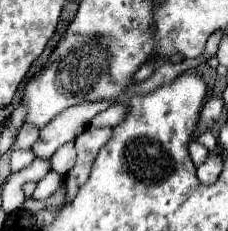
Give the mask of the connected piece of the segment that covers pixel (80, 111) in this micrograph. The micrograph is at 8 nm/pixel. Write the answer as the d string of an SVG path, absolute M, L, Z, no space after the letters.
M102 100L102 102L84 102L84 104L78 104L78 106L72 106L72 108L64 110L64 112L58 114L58 116L56 116L56 118L46 126L46 128L40 130L40 136L38 136L38 140L34 142L34 146L32 146L34 156L36 156L36 158L42 158L42 160L50 160L52 154L54 154L62 144L74 140L74 138L80 134L80 130L86 130L86 126L90 124L90 120L92 120L96 114L104 112L104 110L110 108L112 104L116 104L116 102L112 102L112 100Z

